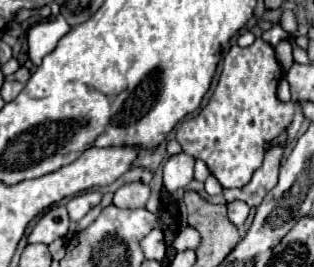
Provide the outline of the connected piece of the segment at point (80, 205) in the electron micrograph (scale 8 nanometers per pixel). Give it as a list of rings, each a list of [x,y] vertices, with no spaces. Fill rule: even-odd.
[[[89,190],[79,196],[73,196],[67,202],[67,212],[69,212],[71,222],[79,222],[91,208],[95,208],[101,202],[101,198],[103,198],[103,194],[99,190]]]

